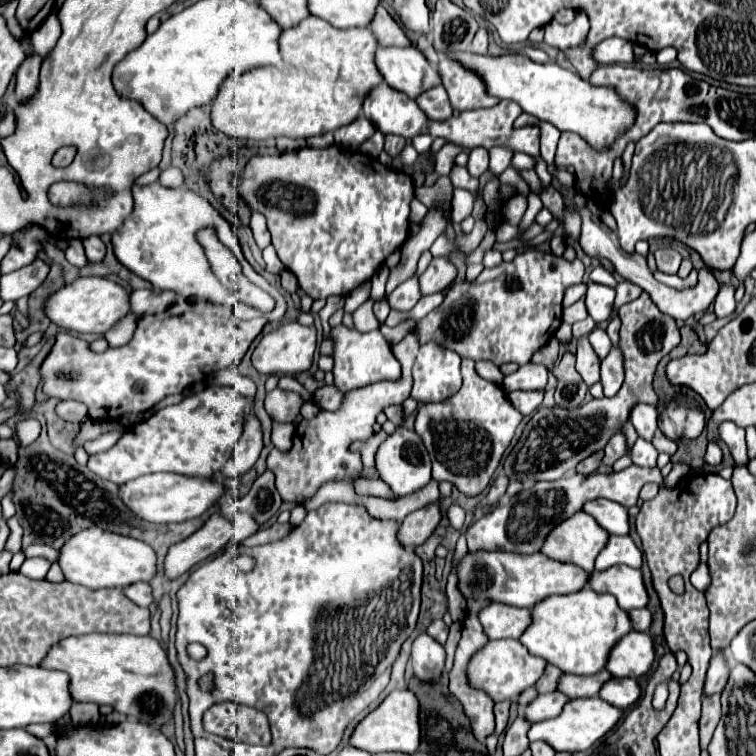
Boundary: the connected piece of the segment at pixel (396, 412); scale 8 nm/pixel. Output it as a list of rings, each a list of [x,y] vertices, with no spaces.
[[[391,405],[384,409],[384,414],[387,416],[389,421],[393,421],[393,423],[397,423],[397,426],[402,426],[405,422],[405,417],[403,417],[403,410],[401,409],[401,405]]]

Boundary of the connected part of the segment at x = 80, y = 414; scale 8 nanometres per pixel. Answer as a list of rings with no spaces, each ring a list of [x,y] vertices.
[[[61,401],[57,407],[55,407],[57,415],[65,421],[73,421],[73,423],[83,423],[89,419],[87,415],[87,407],[83,403],[77,403],[77,401]]]

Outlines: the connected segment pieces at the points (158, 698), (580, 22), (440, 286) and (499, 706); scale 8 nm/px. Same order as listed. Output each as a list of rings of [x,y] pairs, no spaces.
[[[89,633],[67,637],[51,647],[41,667],[69,673],[75,701],[109,705],[127,715],[131,721],[141,721],[159,729],[173,721],[173,711],[179,701],[175,669],[171,667],[161,643],[151,635],[137,637]]]
[[[577,11],[575,21],[569,25],[561,25],[557,21],[547,23],[545,25],[545,43],[559,51],[565,51],[571,47],[581,47],[581,45],[585,45],[587,31],[589,31],[589,19],[583,11]]]
[[[447,257],[433,259],[431,265],[427,267],[427,271],[419,277],[421,295],[431,295],[431,293],[447,289],[453,283],[455,275],[457,275],[457,269],[451,265],[451,261]]]
[[[501,701],[501,703],[495,703],[495,721],[497,721],[497,727],[495,727],[495,733],[501,735],[507,727],[507,721],[509,721],[509,707],[511,707],[511,701]]]

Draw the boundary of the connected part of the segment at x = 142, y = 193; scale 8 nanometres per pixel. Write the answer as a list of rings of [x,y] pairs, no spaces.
[[[159,181],[145,185],[145,187],[133,187],[133,213],[123,221],[123,225],[111,235],[111,245],[117,261],[125,265],[129,271],[139,275],[141,279],[149,281],[153,287],[161,291],[177,291],[185,297],[201,297],[215,303],[227,303],[225,287],[221,281],[213,275],[209,261],[201,249],[201,245],[195,241],[195,231],[207,225],[213,225],[217,231],[217,237],[235,253],[239,263],[243,265],[245,277],[265,289],[275,299],[275,309],[271,311],[271,321],[279,321],[285,315],[287,303],[283,295],[269,285],[255,269],[245,261],[239,241],[235,233],[231,231],[229,221],[199,193],[183,187],[163,187]]]

